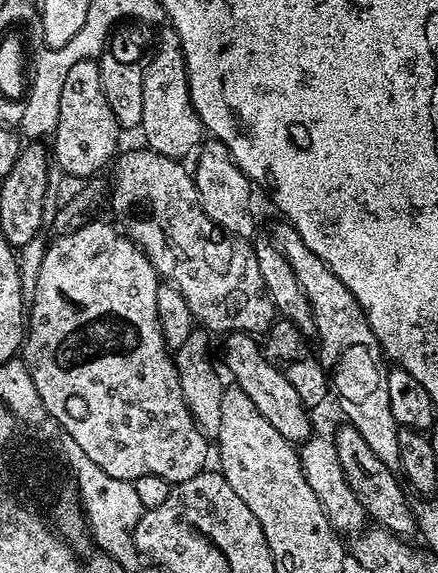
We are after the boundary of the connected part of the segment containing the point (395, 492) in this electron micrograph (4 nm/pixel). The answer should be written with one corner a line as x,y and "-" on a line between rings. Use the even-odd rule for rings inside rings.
342,426
336,429
335,435
333,434
333,442
337,449
337,458
341,461
341,469
345,469
349,489
353,489
357,501
361,501
363,510
378,526
389,529
395,535
414,536
417,528
413,503
412,500
407,500
408,492
400,476
392,468
387,467
385,461
381,461
381,457
373,453
373,449
369,449
365,437
361,437
361,433
357,433
355,427

